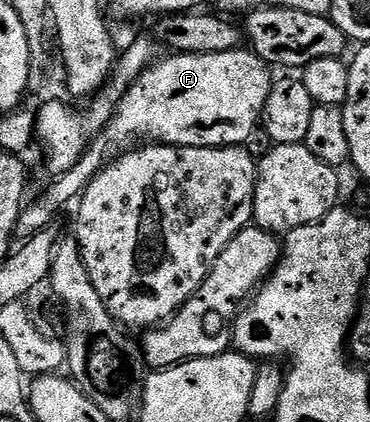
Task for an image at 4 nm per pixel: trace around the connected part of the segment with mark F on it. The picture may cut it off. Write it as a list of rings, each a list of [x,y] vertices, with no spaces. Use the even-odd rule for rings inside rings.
[[[237,48],[234,50],[227,50],[226,52],[218,52],[217,54],[181,54],[179,52],[173,53],[172,58],[168,58],[165,62],[157,61],[155,64],[152,64],[144,71],[144,74],[141,75],[139,79],[132,86],[129,87],[127,93],[125,93],[124,98],[121,99],[120,105],[116,108],[116,112],[113,115],[111,121],[109,121],[104,130],[98,134],[93,141],[89,144],[88,150],[78,160],[78,164],[74,168],[70,168],[65,174],[59,175],[55,179],[53,186],[41,196],[37,202],[29,201],[27,205],[21,209],[20,219],[16,225],[16,234],[21,237],[21,239],[27,240],[33,238],[40,230],[49,229],[53,225],[52,221],[56,218],[56,213],[67,204],[68,201],[73,198],[73,200],[79,199],[83,195],[84,191],[87,190],[88,185],[96,179],[96,175],[108,165],[110,159],[114,160],[120,156],[124,151],[127,151],[129,148],[135,147],[136,142],[139,138],[148,138],[149,143],[152,144],[163,144],[165,146],[244,146],[247,143],[247,138],[251,136],[255,130],[258,130],[258,127],[261,125],[264,109],[266,108],[266,100],[270,96],[272,91],[272,83],[274,81],[273,71],[270,69],[267,62],[264,62],[258,57],[258,55],[253,54],[251,49],[248,48]]]

